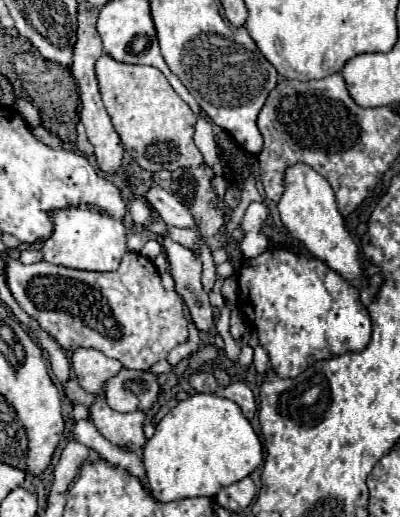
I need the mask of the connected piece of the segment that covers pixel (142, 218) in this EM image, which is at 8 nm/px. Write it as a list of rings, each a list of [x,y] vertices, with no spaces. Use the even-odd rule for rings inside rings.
[[[140,198],[140,200],[132,200],[132,204],[130,204],[130,216],[132,216],[132,220],[134,220],[136,224],[140,224],[140,226],[146,226],[146,224],[152,220],[150,210],[148,210],[148,206],[144,204],[142,198]]]

